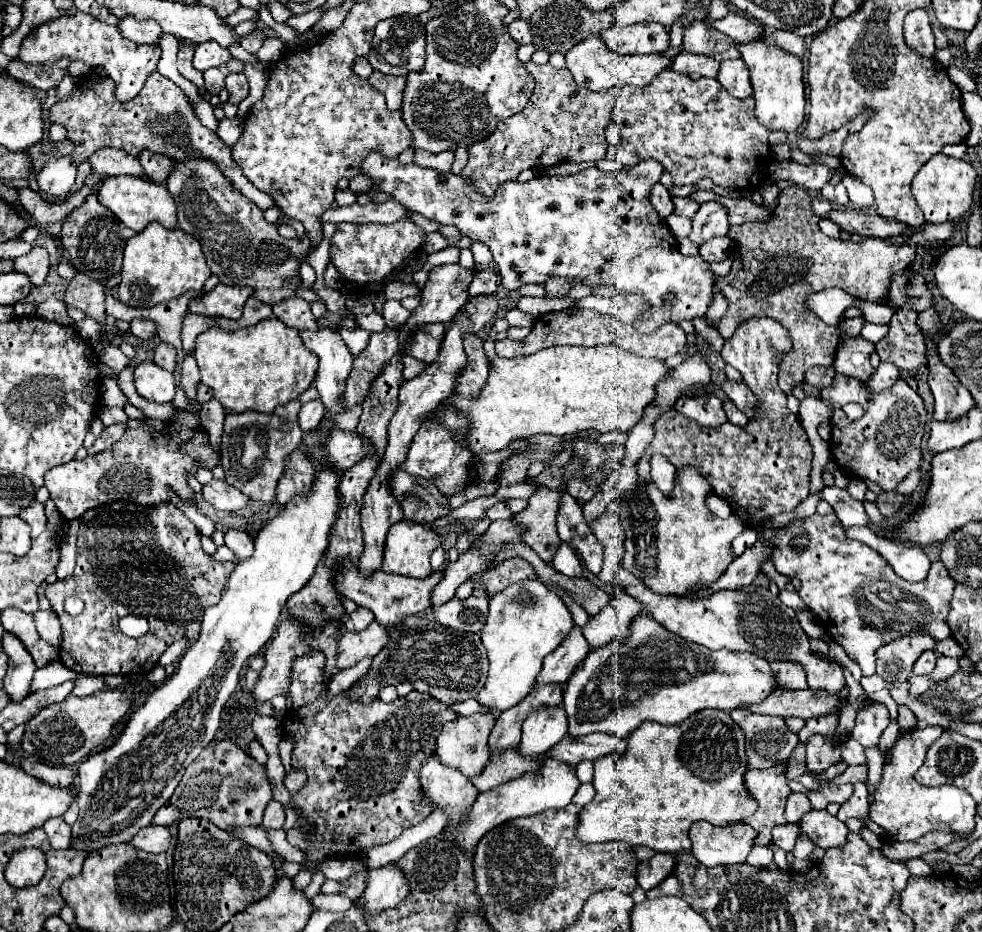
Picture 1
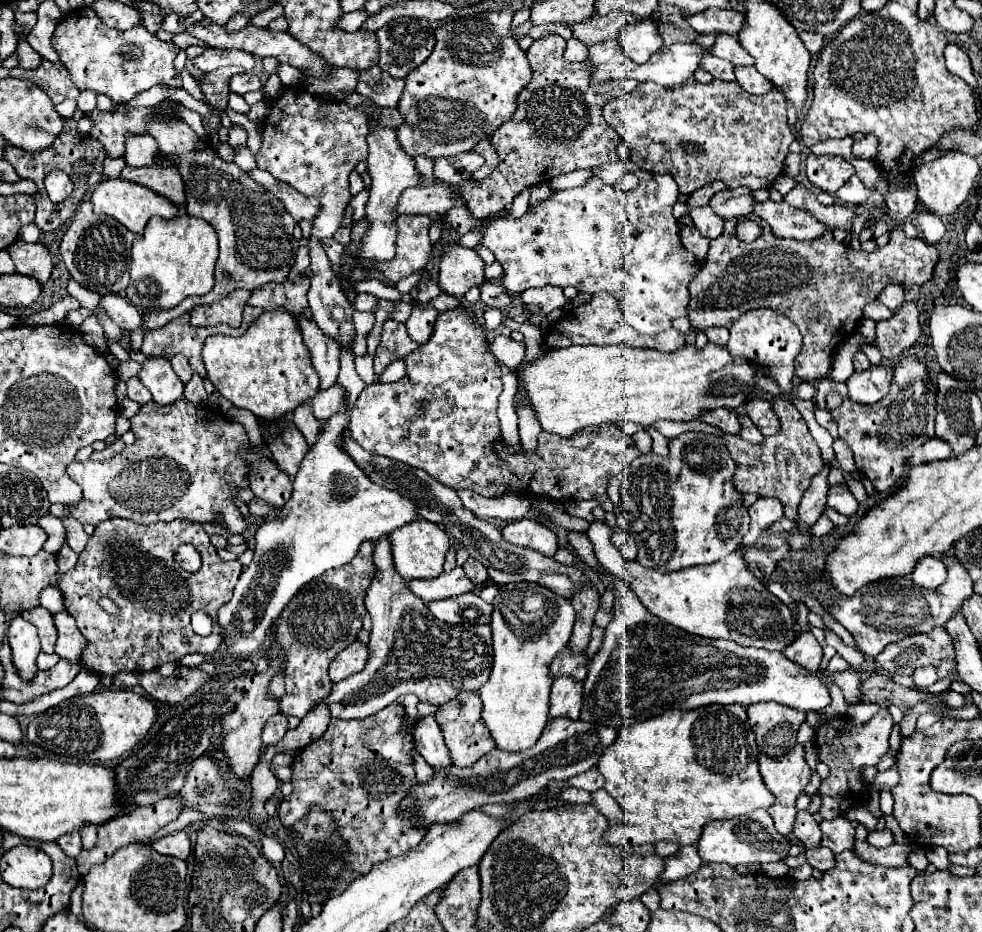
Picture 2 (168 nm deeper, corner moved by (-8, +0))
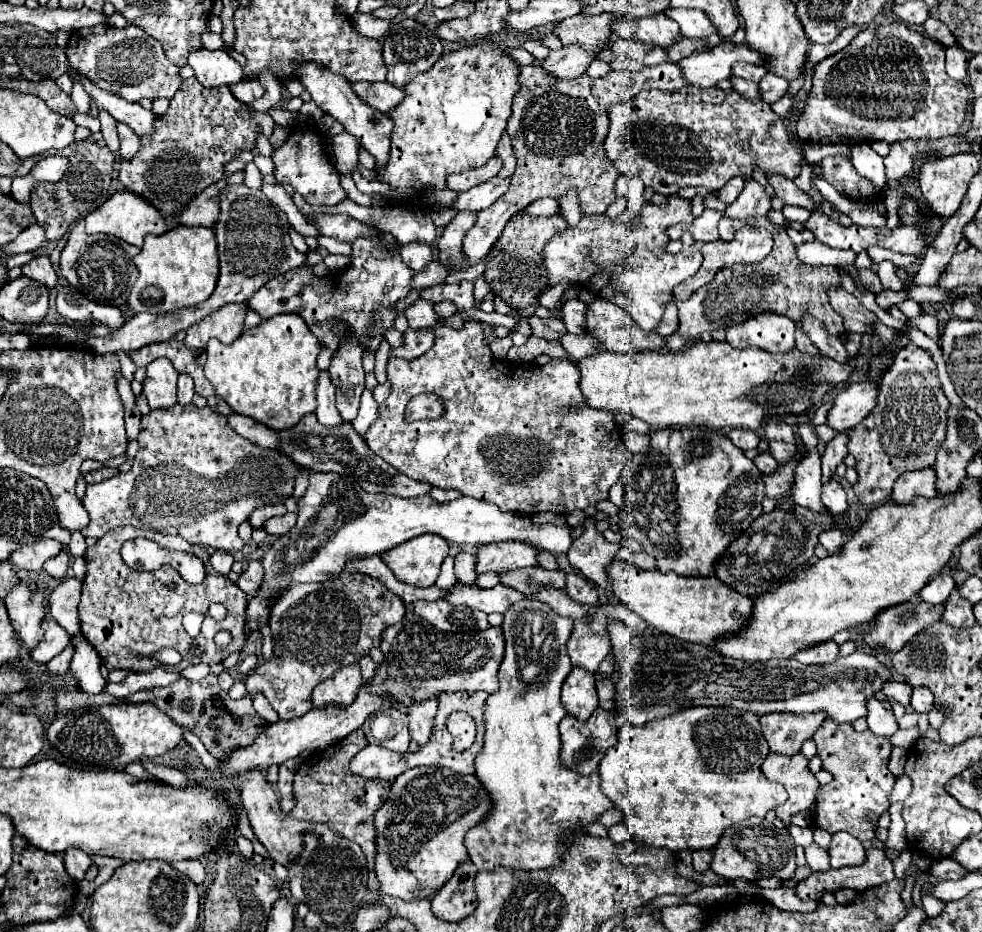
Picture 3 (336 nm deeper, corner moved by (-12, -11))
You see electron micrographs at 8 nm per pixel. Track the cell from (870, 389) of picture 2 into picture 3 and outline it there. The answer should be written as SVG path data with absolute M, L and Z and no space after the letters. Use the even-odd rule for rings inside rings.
M854 383L854 385L848 385L848 387L840 387L837 389L836 399L834 399L834 405L832 409L828 411L826 415L826 425L834 431L848 431L852 429L854 425L858 425L870 411L872 407L876 405L876 395L878 395L878 385L872 387L872 383Z

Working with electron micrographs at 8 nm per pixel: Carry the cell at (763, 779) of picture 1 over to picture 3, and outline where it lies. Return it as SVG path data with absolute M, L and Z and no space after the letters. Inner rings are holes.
M770 753L762 763L762 773L768 777L768 781L780 783L788 791L788 801L776 807L776 817L784 823L790 823L794 813L814 805L820 783L810 773L808 759L802 753L792 757Z

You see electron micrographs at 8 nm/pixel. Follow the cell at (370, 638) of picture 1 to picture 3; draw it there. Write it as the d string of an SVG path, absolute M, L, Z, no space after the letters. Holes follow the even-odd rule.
M342 667L326 681L318 683L312 691L312 705L316 709L324 709L328 705L336 705L338 709L346 709L352 705L360 691L360 667Z

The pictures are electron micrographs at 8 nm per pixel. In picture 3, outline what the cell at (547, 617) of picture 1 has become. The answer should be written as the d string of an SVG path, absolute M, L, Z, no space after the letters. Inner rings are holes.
M524 599L520 603L514 603L506 611L502 629L506 639L506 655L498 671L500 689L488 697L484 711L486 739L484 747L474 759L474 775L490 795L492 807L484 821L480 821L466 833L464 845L468 849L470 861L478 869L506 867L516 871L546 871L558 867L576 835L588 833L586 827L590 823L596 823L598 817L614 805L602 793L598 773L580 775L578 771L564 767L560 761L558 725L566 715L564 705L560 703L560 687L572 669L570 657L566 653L566 641L572 633L572 621L560 615L552 615L552 611L544 607L544 603Z

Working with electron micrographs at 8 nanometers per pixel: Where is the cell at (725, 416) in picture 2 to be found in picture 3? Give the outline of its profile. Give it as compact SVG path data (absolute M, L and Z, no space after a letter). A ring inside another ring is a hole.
M730 431L728 435L732 439L732 443L742 449L742 451L748 451L748 449L756 449L756 445L760 443L760 437L754 433L754 431Z

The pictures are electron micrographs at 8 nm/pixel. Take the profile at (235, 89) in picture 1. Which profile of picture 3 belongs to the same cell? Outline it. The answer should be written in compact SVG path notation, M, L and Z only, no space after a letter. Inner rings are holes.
M248 79L248 81L240 81L236 85L230 87L232 95L236 95L236 99L240 99L242 103L254 103L258 97L264 95L264 87L258 79Z

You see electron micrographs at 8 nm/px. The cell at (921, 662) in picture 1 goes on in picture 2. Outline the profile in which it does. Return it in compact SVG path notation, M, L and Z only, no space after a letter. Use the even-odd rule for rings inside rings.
M934 666L918 668L918 670L912 674L912 678L914 678L914 682L916 682L918 686L930 686L930 684L934 684L934 682L938 680L936 668L934 668Z

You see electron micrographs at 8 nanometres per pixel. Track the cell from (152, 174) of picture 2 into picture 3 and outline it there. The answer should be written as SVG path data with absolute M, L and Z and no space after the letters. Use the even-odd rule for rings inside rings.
M226 181L214 183L204 193L200 193L192 203L176 217L176 223L188 225L188 227L214 227L216 219L220 215L220 191L226 187Z

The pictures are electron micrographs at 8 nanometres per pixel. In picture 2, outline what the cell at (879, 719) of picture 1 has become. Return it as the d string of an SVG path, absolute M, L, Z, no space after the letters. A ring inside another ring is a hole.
M880 710L870 722L866 724L856 724L852 720L846 718L834 718L826 724L820 726L818 734L816 734L816 744L818 744L818 756L820 762L830 766L830 776L826 780L822 780L820 792L822 792L822 806L820 806L820 814L822 818L836 818L842 816L850 806L854 806L856 802L860 802L864 798L864 786L866 782L862 780L860 770L866 764L876 766L880 762L880 758L888 752L888 738L892 732L892 716L888 710Z

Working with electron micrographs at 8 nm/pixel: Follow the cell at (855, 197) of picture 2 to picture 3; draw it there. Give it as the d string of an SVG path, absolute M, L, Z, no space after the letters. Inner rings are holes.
M852 145L852 163L856 171L870 179L876 185L876 191L880 193L886 187L886 173L882 157L870 147L870 145Z

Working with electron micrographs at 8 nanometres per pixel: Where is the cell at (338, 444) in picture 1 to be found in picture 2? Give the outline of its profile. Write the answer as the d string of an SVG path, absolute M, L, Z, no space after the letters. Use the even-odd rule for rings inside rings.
M472 308L448 310L438 314L436 332L432 340L410 352L404 360L408 366L408 376L394 384L374 382L364 388L352 408L352 420L348 424L350 436L368 452L388 456L392 460L404 462L414 468L422 468L432 478L440 480L452 490L472 490L476 494L494 498L506 492L526 492L534 480L534 496L552 500L592 500L608 490L608 482L622 474L632 460L640 456L632 436L626 436L616 424L608 428L584 428L576 436L562 438L542 432L538 436L538 446L534 456L524 456L522 450L510 450L502 436L498 424L498 396L502 392L500 368L496 366L492 354L488 352L484 338L484 328L470 318Z

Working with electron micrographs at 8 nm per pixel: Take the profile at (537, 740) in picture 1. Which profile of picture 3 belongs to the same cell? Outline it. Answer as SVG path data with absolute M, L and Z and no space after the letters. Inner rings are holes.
M572 667L562 685L562 703L576 719L588 719L598 707L594 673L584 671L584 667Z

